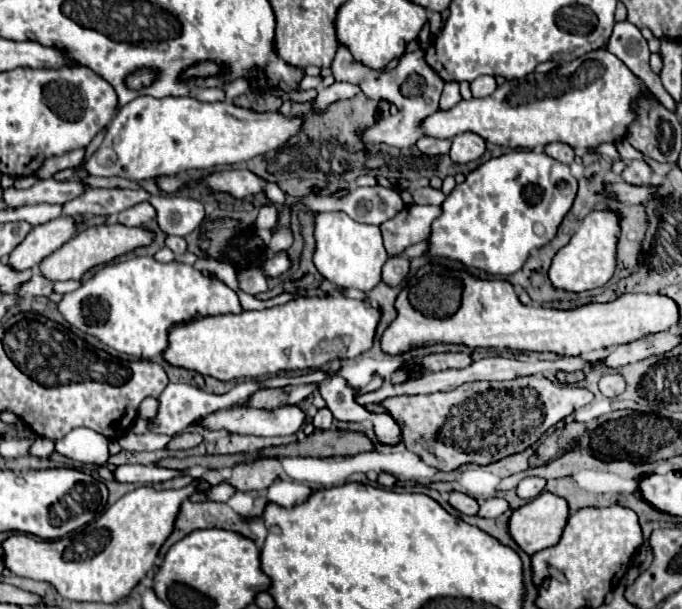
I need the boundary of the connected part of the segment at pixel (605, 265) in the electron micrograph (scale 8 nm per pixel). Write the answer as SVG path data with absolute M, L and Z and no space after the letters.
M591 211L569 245L565 245L553 259L549 269L549 279L555 287L567 291L587 291L595 287L603 287L615 271L615 247L617 247L617 231L619 231L619 217L611 211Z

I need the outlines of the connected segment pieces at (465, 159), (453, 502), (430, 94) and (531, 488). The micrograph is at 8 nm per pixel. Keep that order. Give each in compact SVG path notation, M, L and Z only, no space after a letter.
M461 133L451 141L451 159L455 163L471 163L485 153L485 139L475 133Z
M457 491L451 493L449 505L453 509L457 509L459 513L465 513L465 515L477 515L477 509L479 509L479 505L477 505L477 501L473 497L469 497L465 493L457 493Z
M339 47L333 61L331 61L331 73L333 73L335 81L357 83L369 99L387 101L387 103L393 103L397 107L398 113L393 115L393 120L379 120L373 127L359 133L361 141L371 143L371 145L385 143L391 147L411 147L421 137L419 123L423 121L423 117L437 111L439 97L443 91L443 79L439 75L435 75L435 71L425 63L421 51L403 55L401 63L397 65L395 71L383 73L383 71L373 71L373 69L359 65L345 47Z
M527 477L523 479L519 485L517 485L517 495L525 501L531 501L535 499L537 495L543 493L543 487L545 487L545 479L539 479L539 477Z

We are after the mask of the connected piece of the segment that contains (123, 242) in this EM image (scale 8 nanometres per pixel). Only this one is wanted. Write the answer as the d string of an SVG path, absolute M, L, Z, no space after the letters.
M97 225L97 227L87 227L81 233L77 233L71 241L67 241L63 247L53 251L49 257L45 257L39 263L39 269L43 277L49 281L65 281L65 279L81 279L91 267L103 265L111 261L117 255L123 255L127 251L133 251L135 247L149 245L153 239L153 233L145 231L143 227L125 227L125 225Z

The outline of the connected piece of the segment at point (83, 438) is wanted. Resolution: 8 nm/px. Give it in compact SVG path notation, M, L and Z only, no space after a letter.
M87 427L73 429L69 435L59 439L55 451L79 463L109 467L109 441Z

